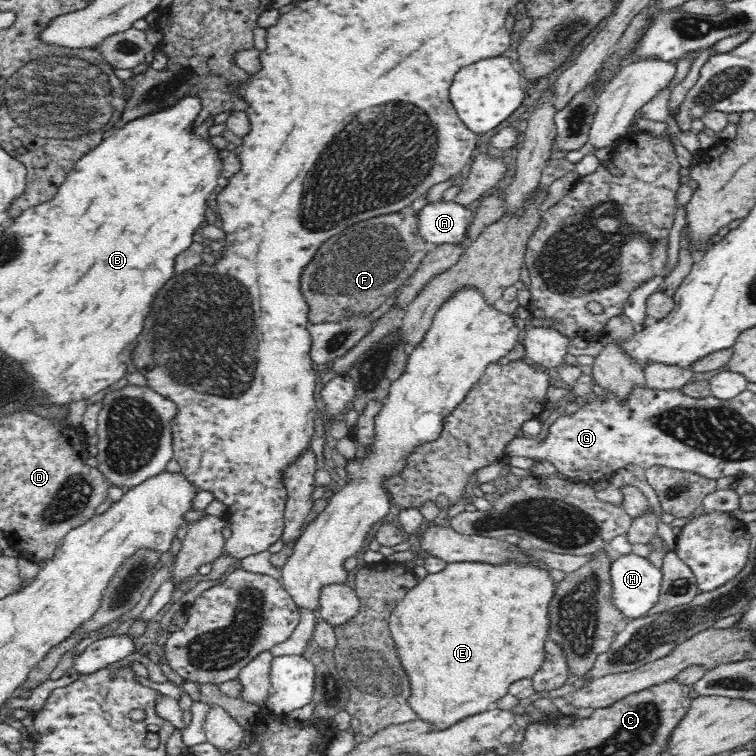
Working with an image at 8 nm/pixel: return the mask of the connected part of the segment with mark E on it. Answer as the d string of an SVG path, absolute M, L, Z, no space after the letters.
M482 562L448 563L442 572L428 574L413 590L406 592L398 606L392 610L389 616L389 631L395 640L398 658L402 663L402 668L406 671L408 685L411 689L407 704L411 706L420 720L431 724L431 730L446 730L446 727L454 726L464 718L490 710L498 698L509 694L510 686L514 682L532 678L538 672L545 659L544 645L550 628L548 608L557 587L550 581L550 577L549 571L534 565L518 565L518 563L490 565Z

